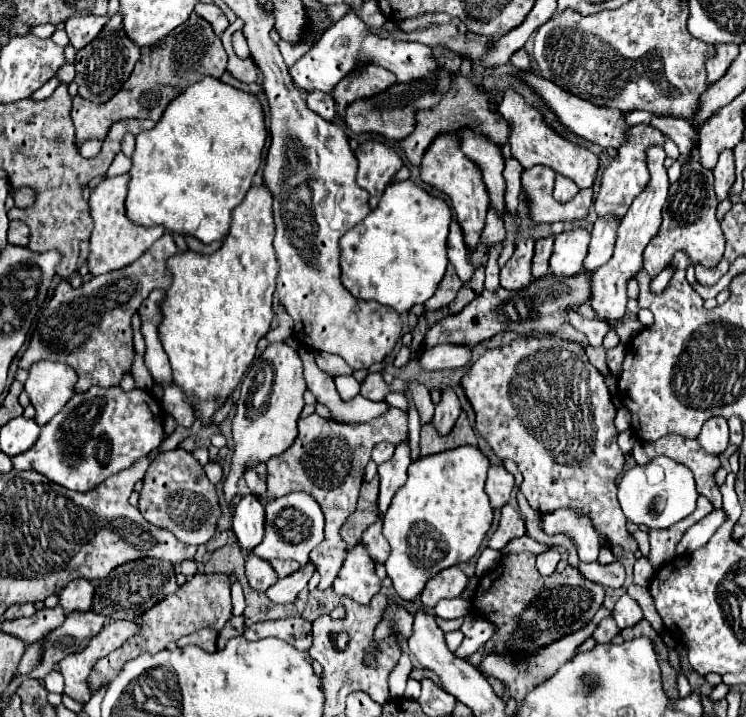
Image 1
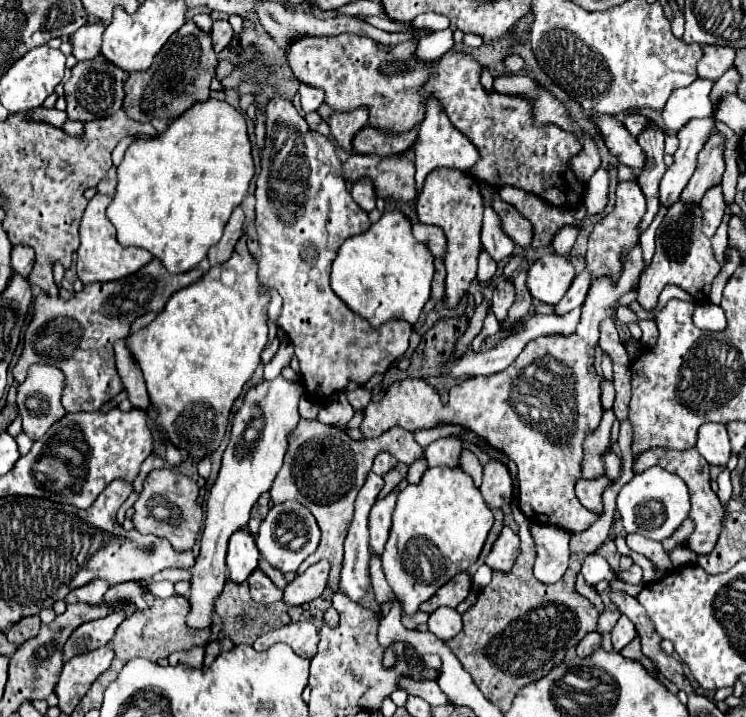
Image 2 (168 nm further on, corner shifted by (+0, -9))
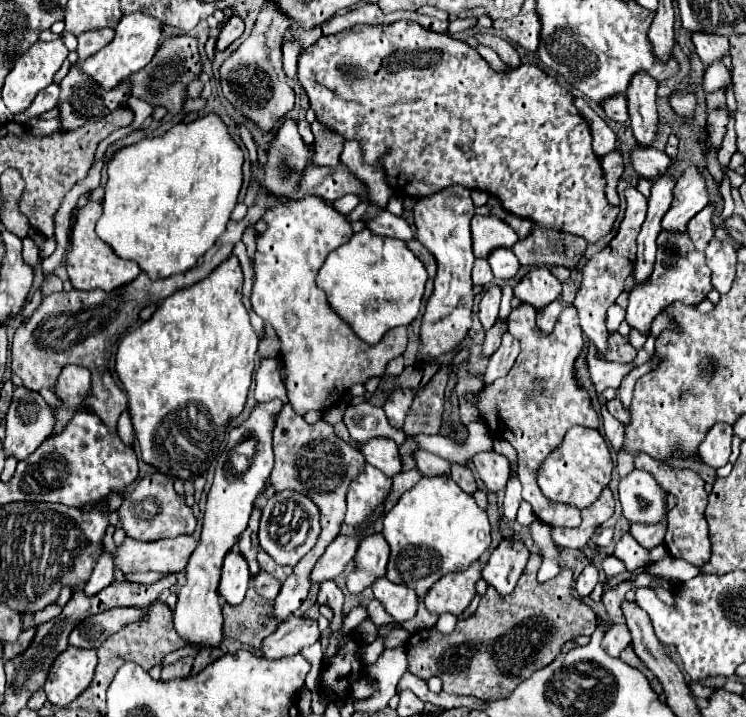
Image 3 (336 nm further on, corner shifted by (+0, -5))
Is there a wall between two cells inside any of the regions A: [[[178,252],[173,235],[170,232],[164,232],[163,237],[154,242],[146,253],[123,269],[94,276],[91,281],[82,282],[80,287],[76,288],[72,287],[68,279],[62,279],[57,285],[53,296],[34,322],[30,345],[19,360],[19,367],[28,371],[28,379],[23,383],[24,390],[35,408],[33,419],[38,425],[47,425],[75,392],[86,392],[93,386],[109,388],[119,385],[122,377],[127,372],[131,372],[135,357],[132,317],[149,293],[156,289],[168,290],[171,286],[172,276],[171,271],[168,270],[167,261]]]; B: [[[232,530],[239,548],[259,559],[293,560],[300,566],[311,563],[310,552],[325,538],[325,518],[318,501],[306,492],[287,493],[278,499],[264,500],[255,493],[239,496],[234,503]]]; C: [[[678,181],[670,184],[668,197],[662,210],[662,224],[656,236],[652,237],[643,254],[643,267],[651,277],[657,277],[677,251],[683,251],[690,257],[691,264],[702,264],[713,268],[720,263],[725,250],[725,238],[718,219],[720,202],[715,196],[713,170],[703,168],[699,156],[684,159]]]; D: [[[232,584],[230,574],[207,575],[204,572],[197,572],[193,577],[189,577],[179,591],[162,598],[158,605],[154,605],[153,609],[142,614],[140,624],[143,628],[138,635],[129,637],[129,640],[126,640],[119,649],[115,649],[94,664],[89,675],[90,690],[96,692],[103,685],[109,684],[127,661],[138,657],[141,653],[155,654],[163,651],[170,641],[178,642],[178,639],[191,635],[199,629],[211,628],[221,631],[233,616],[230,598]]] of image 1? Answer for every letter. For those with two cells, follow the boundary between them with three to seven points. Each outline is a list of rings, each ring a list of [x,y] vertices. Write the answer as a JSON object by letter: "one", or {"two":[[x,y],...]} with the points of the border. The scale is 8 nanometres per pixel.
{"A":{"two":[[28,370],[34,362],[41,359],[67,364],[77,373],[75,391]]},"B":{"two":[[266,500],[264,502],[263,536],[252,551]]},"C":"one","D":"one"}

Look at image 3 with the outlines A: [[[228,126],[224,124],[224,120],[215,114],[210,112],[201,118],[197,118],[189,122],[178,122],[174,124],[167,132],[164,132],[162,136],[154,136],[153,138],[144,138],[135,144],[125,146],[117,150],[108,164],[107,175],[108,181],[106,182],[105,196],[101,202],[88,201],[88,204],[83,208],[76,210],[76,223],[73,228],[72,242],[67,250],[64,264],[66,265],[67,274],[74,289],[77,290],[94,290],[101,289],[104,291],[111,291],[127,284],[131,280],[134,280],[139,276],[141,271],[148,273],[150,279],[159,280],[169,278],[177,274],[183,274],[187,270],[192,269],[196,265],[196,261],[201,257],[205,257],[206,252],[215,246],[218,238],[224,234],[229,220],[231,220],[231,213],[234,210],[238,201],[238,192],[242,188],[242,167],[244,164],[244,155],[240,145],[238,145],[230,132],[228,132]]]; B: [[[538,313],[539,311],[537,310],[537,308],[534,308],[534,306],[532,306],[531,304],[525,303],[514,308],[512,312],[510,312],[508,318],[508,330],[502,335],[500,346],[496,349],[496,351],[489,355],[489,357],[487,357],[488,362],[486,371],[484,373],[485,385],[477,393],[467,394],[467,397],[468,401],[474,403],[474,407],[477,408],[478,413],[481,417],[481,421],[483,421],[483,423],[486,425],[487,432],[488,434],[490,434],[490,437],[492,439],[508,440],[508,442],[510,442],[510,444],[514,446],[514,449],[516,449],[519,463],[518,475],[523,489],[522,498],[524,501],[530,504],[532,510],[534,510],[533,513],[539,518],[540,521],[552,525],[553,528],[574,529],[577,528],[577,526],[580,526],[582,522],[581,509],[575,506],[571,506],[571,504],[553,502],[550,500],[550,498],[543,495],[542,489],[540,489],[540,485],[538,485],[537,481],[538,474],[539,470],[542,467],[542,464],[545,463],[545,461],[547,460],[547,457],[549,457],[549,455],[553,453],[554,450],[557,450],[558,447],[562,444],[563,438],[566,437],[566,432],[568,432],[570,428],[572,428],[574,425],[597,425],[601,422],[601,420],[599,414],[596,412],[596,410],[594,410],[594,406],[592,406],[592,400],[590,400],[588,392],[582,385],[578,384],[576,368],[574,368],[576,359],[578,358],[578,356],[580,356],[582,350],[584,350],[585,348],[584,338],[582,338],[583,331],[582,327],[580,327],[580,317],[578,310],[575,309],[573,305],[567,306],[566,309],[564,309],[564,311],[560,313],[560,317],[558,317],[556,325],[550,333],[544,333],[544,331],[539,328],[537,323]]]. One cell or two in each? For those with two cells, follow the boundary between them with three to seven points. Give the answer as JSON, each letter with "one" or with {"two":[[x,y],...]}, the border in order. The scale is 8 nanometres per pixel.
{"A":{"two":[[101,202],[102,211],[94,226],[95,232],[120,257],[133,259],[141,270]]},"B":{"two":[[507,331],[519,341],[519,353],[514,363],[504,375],[485,385]]}}

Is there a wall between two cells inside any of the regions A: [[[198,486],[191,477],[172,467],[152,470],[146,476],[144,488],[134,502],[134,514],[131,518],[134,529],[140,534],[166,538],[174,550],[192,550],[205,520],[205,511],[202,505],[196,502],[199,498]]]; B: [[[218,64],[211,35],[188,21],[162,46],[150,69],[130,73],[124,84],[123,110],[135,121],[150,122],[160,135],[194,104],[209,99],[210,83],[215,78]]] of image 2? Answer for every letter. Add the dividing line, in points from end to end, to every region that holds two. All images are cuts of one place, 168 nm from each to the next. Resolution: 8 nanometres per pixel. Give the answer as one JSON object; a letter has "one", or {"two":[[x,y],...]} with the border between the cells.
{"A":"one","B":"one"}

